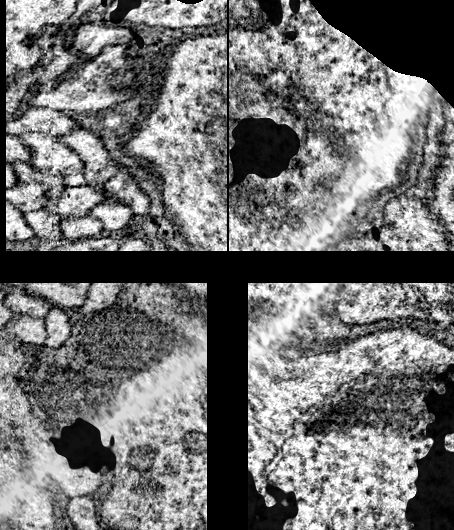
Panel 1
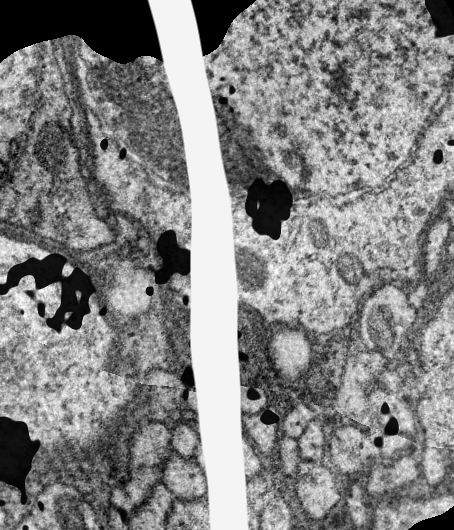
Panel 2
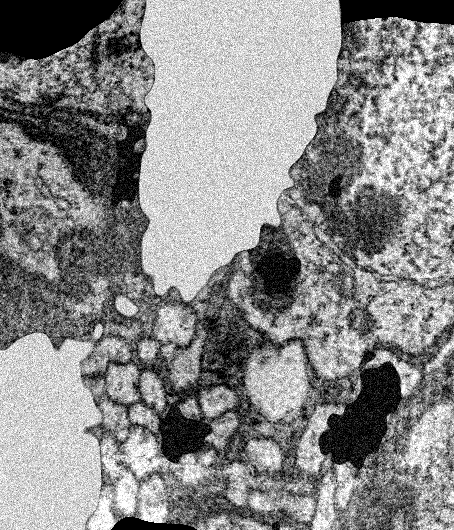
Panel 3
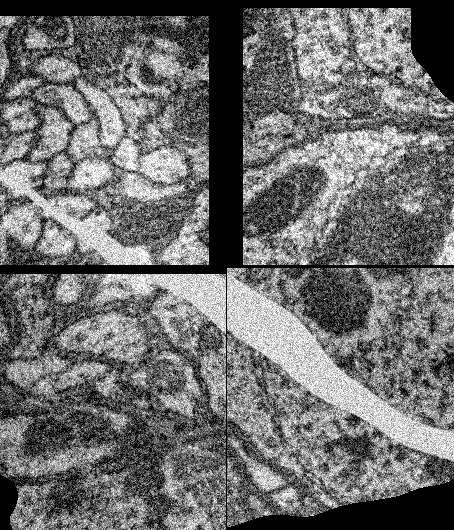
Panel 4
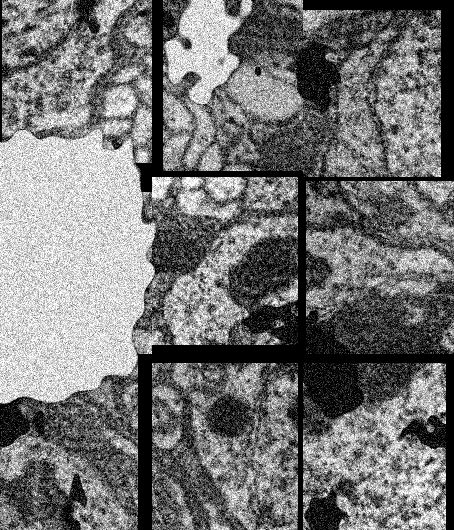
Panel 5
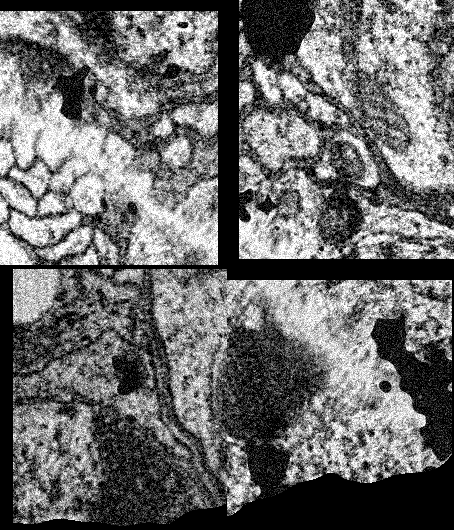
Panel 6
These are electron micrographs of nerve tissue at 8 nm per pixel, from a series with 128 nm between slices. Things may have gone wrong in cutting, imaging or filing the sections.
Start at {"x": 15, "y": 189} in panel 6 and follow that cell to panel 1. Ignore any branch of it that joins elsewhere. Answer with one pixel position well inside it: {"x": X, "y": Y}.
{"x": 50, "y": 155}

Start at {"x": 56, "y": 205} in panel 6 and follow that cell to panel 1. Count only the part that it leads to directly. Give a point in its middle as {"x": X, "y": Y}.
{"x": 74, "y": 203}

